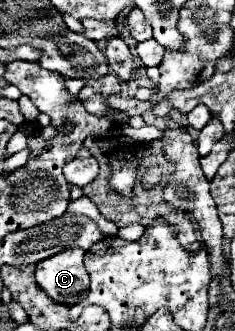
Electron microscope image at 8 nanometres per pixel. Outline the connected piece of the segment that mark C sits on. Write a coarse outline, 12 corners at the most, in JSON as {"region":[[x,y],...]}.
{"region":[[83,249],[37,263],[35,281],[71,307],[89,293]]}

